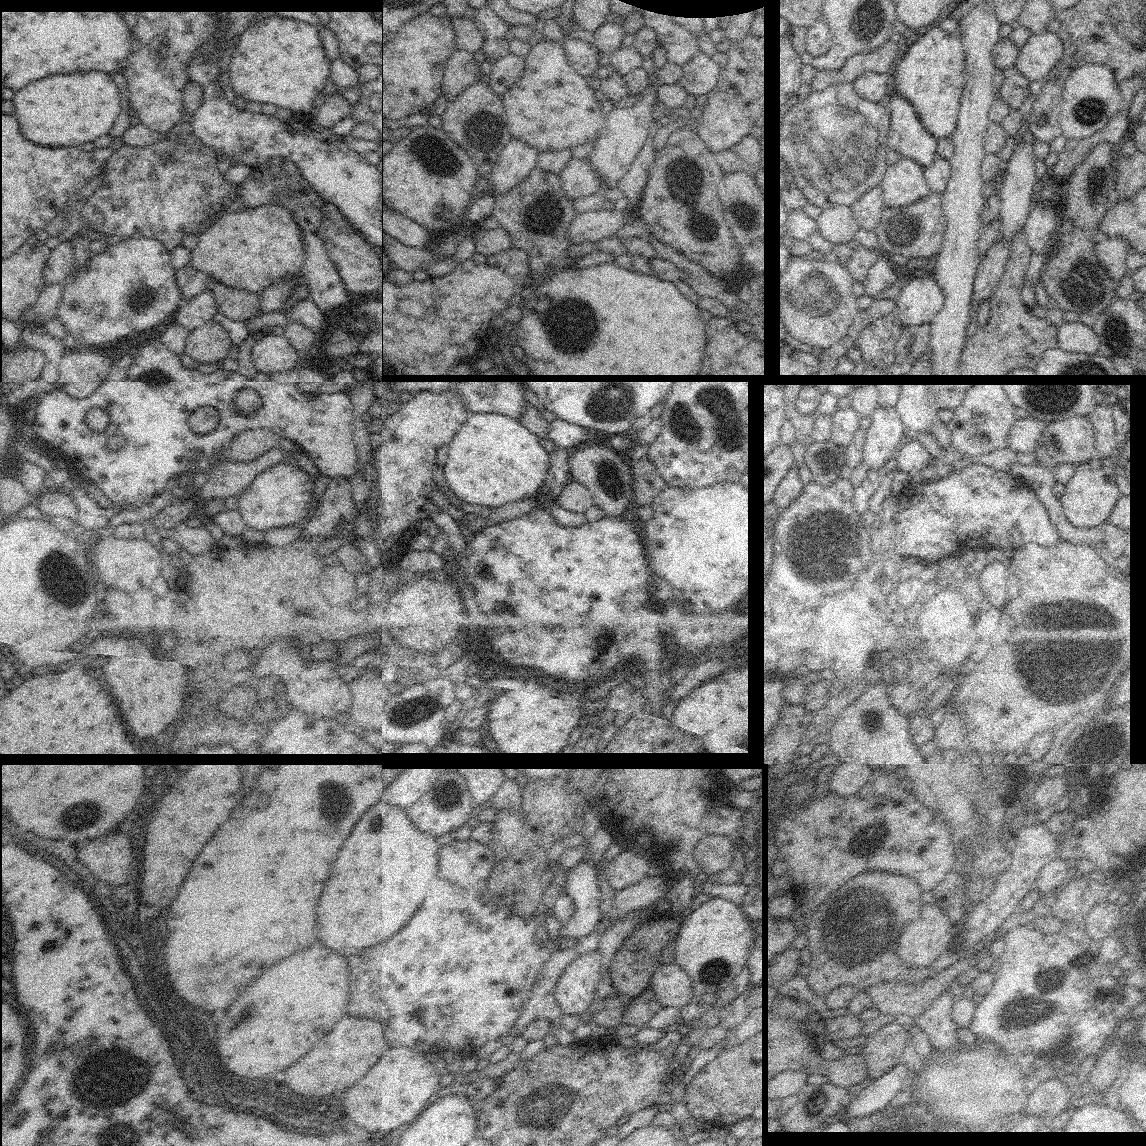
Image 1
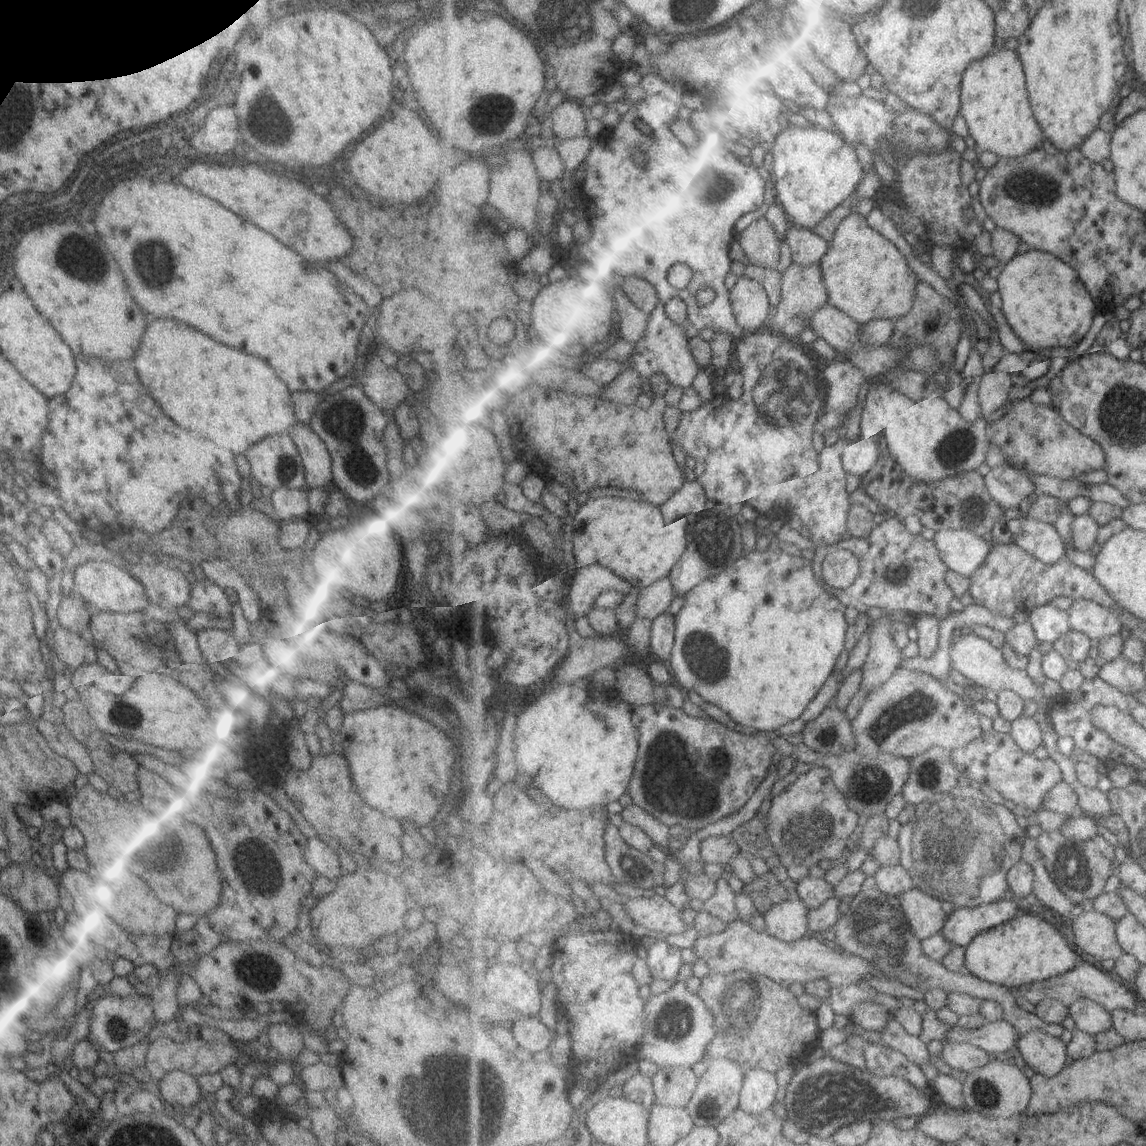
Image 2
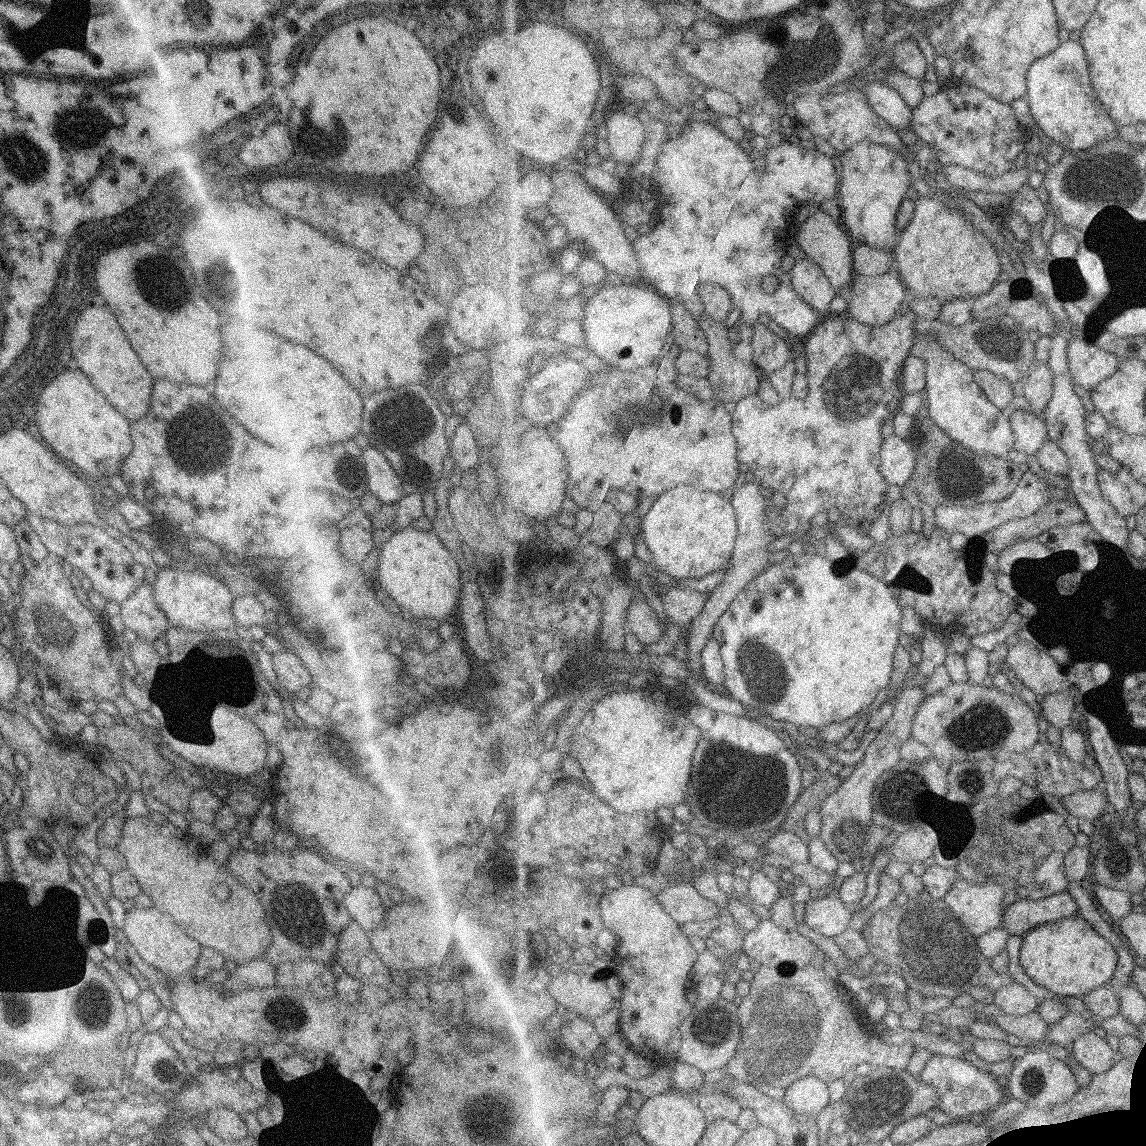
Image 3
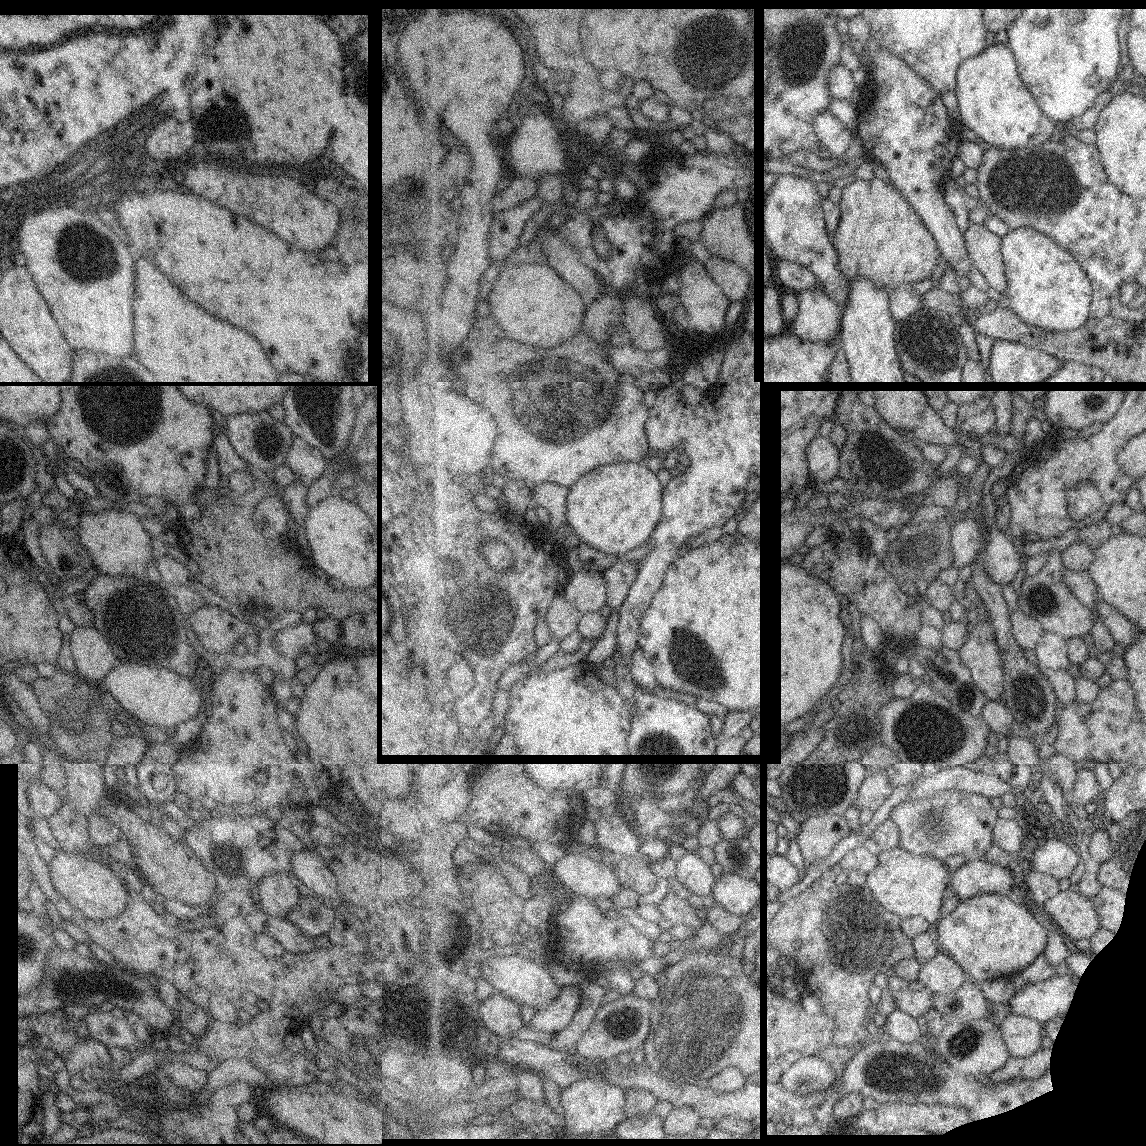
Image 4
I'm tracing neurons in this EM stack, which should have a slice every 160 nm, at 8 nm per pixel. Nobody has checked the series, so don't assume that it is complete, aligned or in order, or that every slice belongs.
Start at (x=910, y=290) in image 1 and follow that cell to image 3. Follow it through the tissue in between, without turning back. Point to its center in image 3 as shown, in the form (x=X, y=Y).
(x=831, y=916)

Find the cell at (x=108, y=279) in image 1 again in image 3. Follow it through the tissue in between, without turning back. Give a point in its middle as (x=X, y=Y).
(x=875, y=179)

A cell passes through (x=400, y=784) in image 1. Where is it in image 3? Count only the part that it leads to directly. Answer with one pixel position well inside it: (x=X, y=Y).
(x=381, y=481)

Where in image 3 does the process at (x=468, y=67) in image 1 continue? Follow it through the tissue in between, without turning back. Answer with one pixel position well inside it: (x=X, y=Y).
(x=1034, y=493)

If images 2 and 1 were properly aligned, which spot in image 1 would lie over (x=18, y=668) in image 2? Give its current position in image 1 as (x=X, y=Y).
(x=652, y=1065)

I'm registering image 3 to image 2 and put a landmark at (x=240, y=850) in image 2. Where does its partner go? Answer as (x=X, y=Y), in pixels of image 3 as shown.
(x=281, y=892)

